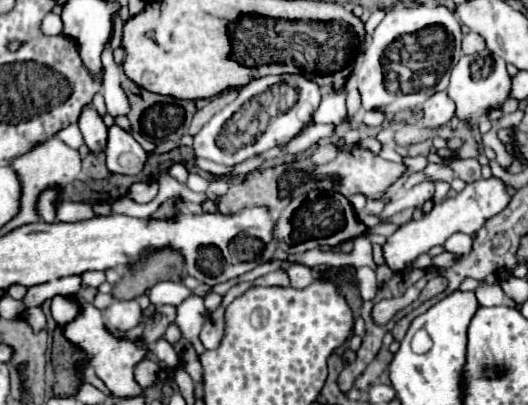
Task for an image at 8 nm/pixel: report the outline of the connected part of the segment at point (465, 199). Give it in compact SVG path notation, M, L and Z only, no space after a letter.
M492 176L488 180L476 180L476 182L468 184L456 196L450 196L450 198L434 204L434 208L428 214L424 214L420 220L410 220L410 222L398 226L398 230L382 246L384 260L394 272L402 272L406 262L428 252L432 246L442 246L452 234L456 234L456 232L464 232L468 236L476 234L482 228L482 224L488 218L492 218L494 214L502 212L508 206L508 202L510 202L508 186L502 184L498 178Z

